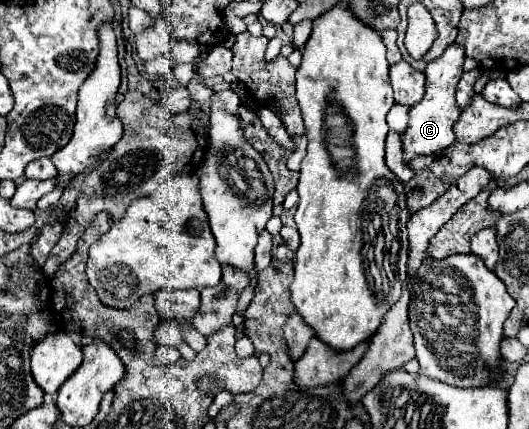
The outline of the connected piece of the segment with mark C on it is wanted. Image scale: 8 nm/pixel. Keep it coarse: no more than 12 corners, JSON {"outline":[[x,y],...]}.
{"outline":[[465,51],[425,69],[425,95],[409,107],[403,161],[455,143],[455,87]]}

